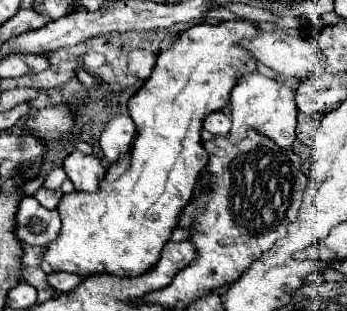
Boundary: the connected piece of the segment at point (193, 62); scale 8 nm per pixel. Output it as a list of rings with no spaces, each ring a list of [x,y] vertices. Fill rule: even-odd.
[[[229,20],[217,26],[197,24],[185,30],[167,50],[157,56],[151,76],[127,102],[129,116],[137,126],[131,152],[109,166],[95,194],[71,192],[61,198],[57,210],[61,214],[63,228],[59,238],[45,248],[43,256],[49,270],[71,272],[81,278],[101,272],[115,276],[139,276],[157,264],[163,246],[177,226],[177,218],[181,216],[185,202],[189,202],[193,194],[193,184],[207,166],[207,154],[201,142],[205,114],[223,110],[229,102],[233,86],[237,84],[237,78],[255,72],[257,58],[253,58],[239,42],[243,38],[255,38],[257,34],[259,28],[251,20]]]

